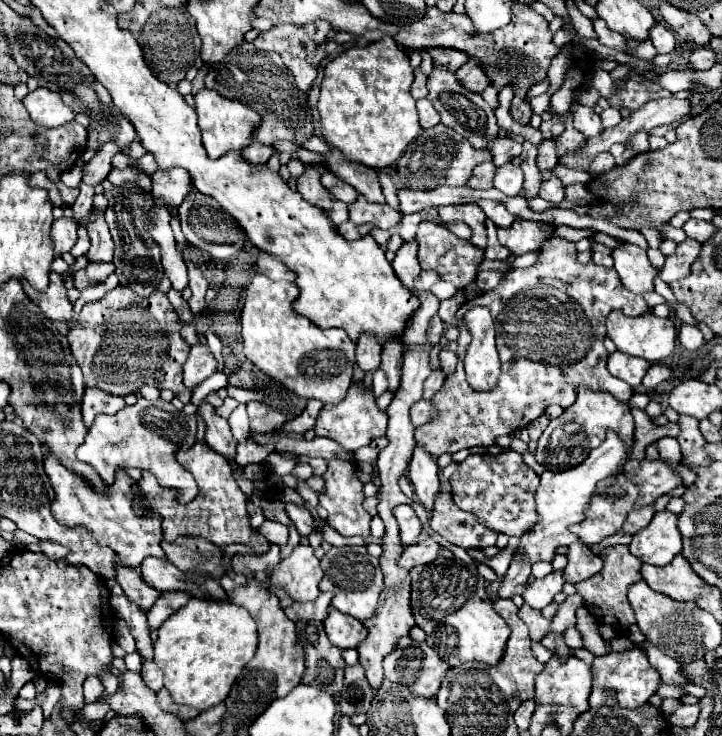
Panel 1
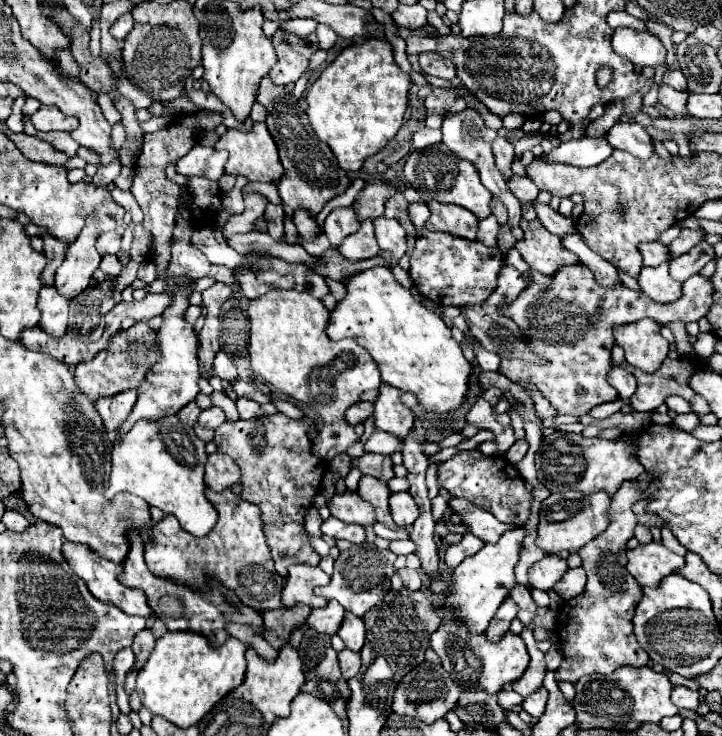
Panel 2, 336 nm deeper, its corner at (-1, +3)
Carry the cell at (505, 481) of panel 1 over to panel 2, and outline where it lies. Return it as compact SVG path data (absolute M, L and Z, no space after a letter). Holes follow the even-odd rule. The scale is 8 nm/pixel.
M476 449L460 451L452 459L440 463L438 485L450 491L454 497L472 499L472 503L484 507L486 511L492 511L492 515L496 515L496 519L500 519L502 523L524 525L530 519L532 491L526 489L524 477L504 457L498 457L498 455L486 457Z

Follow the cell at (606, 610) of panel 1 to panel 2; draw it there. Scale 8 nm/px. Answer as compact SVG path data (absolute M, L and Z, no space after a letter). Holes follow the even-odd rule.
M624 481L612 497L612 519L608 529L578 551L578 555L582 557L582 567L588 575L588 583L586 589L578 597L568 601L558 615L556 629L562 641L560 651L564 655L564 661L556 669L556 681L576 683L582 675L606 675L622 665L642 667L650 661L648 653L644 653L644 649L636 641L632 629L632 617L640 601L642 587L626 571L626 541L634 535L634 527L638 525L632 505L640 501L642 495L644 493L638 481Z

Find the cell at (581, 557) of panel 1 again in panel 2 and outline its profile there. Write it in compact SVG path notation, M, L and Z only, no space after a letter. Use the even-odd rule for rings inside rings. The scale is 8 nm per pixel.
M576 567L576 569L568 569L566 575L556 583L554 591L564 599L572 599L576 595L580 595L580 591L584 591L584 585L586 585L586 573L582 567Z

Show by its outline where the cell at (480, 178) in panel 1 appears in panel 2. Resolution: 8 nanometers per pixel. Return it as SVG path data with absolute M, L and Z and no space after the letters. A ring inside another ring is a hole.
M498 137L498 139L492 143L492 153L494 153L494 161L496 161L498 171L508 179L508 175L512 173L510 165L512 165L512 159L514 159L514 147L512 147L506 139Z

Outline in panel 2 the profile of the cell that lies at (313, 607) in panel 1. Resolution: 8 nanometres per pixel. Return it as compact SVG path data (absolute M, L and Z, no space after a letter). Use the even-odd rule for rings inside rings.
M328 601L326 607L310 611L310 615L306 619L306 625L320 631L320 633L334 635L340 627L342 615L344 615L344 607L340 607L340 603L336 603L336 601Z

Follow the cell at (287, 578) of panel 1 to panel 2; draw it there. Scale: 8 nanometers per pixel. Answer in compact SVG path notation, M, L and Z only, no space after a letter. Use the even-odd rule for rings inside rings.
M292 565L288 567L288 577L282 587L282 603L286 607L294 603L304 603L308 607L324 607L328 601L324 597L314 595L314 587L328 585L330 577L312 565Z

